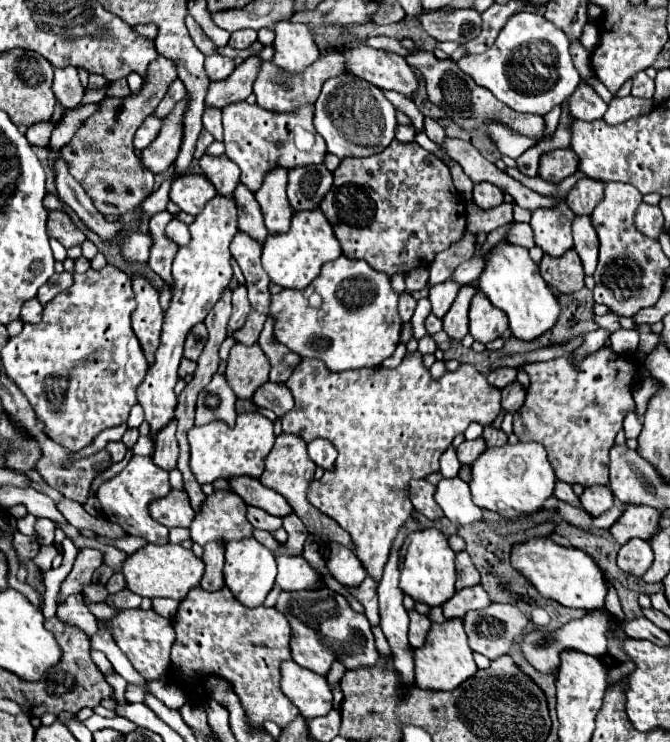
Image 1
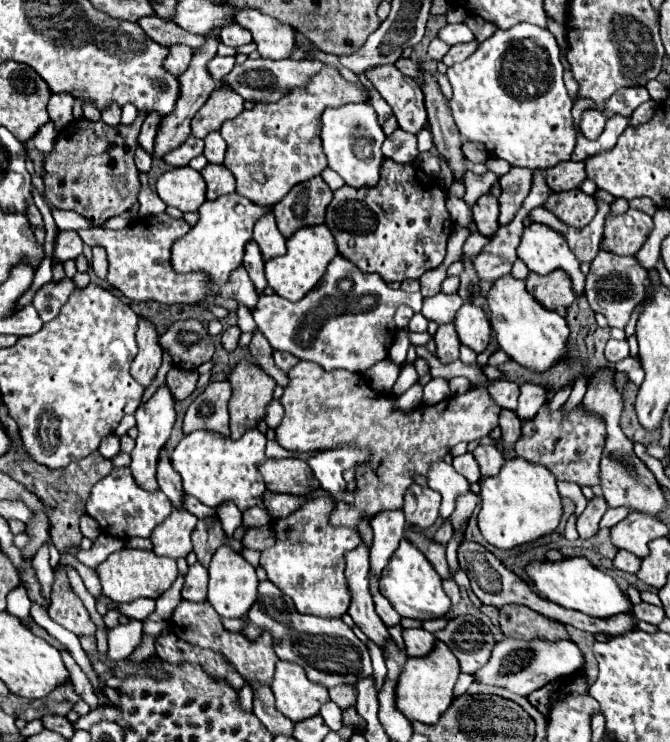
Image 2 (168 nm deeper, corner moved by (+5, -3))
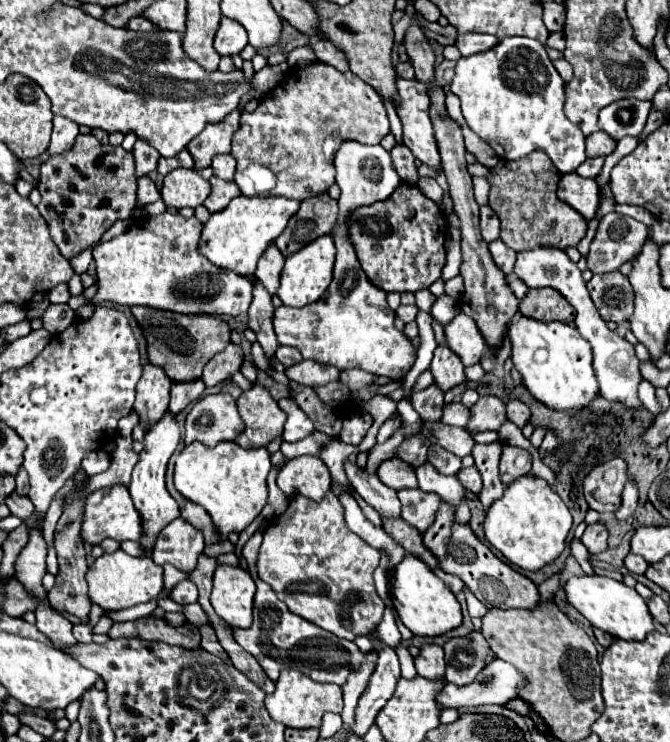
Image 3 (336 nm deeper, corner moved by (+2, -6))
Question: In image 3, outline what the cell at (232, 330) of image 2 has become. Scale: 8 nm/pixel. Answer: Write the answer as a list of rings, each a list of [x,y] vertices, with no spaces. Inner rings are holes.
[[[229,343],[227,349],[223,349],[221,353],[217,353],[203,369],[203,383],[207,387],[215,387],[223,381],[229,381],[231,375],[235,371],[239,371],[241,367],[241,359],[243,359],[243,353],[241,353],[241,347],[235,345],[235,343]]]

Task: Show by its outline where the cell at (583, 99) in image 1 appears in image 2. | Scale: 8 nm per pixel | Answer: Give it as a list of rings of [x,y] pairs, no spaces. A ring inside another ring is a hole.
[[[584,110],[582,114],[582,120],[580,120],[580,130],[584,132],[584,136],[588,140],[596,140],[602,130],[604,130],[604,124],[606,124],[606,116],[600,112],[600,110]]]

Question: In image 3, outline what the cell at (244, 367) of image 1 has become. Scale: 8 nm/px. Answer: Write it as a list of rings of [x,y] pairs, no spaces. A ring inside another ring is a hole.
[[[255,385],[251,391],[241,393],[237,407],[241,419],[245,421],[245,431],[235,439],[239,447],[267,447],[273,439],[283,435],[287,415],[261,385]]]

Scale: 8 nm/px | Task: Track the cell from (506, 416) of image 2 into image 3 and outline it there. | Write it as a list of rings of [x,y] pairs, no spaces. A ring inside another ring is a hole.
[[[505,445],[503,455],[501,455],[501,465],[499,465],[499,477],[503,479],[505,485],[511,481],[527,475],[531,471],[531,455],[525,449]]]

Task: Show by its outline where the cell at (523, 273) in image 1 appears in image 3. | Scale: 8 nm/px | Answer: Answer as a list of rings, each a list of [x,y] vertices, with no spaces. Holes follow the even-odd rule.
[[[515,315],[509,325],[509,339],[513,343],[513,365],[523,375],[523,385],[539,403],[573,417],[597,399],[599,383],[591,367],[591,345],[573,325],[561,321],[539,323],[525,315]]]

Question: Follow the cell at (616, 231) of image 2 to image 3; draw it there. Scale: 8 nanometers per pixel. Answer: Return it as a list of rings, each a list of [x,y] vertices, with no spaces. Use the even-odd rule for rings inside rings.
[[[619,213],[601,217],[587,255],[587,269],[595,275],[617,271],[641,251],[647,233],[649,229],[631,217]]]

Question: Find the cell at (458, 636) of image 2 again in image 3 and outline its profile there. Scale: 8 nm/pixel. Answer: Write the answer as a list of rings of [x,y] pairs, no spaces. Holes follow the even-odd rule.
[[[471,631],[465,639],[451,639],[445,645],[445,679],[455,685],[467,685],[483,669],[483,659],[489,653],[489,645],[481,633]]]

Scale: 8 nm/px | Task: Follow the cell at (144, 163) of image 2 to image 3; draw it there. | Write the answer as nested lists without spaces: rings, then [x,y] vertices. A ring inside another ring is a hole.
[[[141,177],[141,179],[139,179],[139,189],[137,189],[137,207],[135,207],[135,211],[133,211],[133,217],[135,217],[135,219],[141,217],[145,205],[149,205],[149,203],[153,203],[153,201],[157,201],[157,199],[161,199],[161,195],[159,195],[155,183],[153,183],[149,177]]]

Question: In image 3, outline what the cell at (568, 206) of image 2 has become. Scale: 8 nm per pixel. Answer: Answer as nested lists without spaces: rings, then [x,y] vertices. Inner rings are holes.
[[[533,151],[531,155],[525,155],[523,159],[517,159],[517,161],[499,161],[493,167],[491,175],[487,177],[491,185],[489,207],[501,219],[501,241],[517,253],[529,251],[535,247],[559,247],[565,251],[567,247],[577,247],[577,243],[587,233],[587,221],[575,209],[559,201],[559,197],[555,195],[559,179],[557,177],[553,179],[553,169],[555,165],[551,163],[551,159],[547,159],[547,155],[543,155],[543,151]]]

